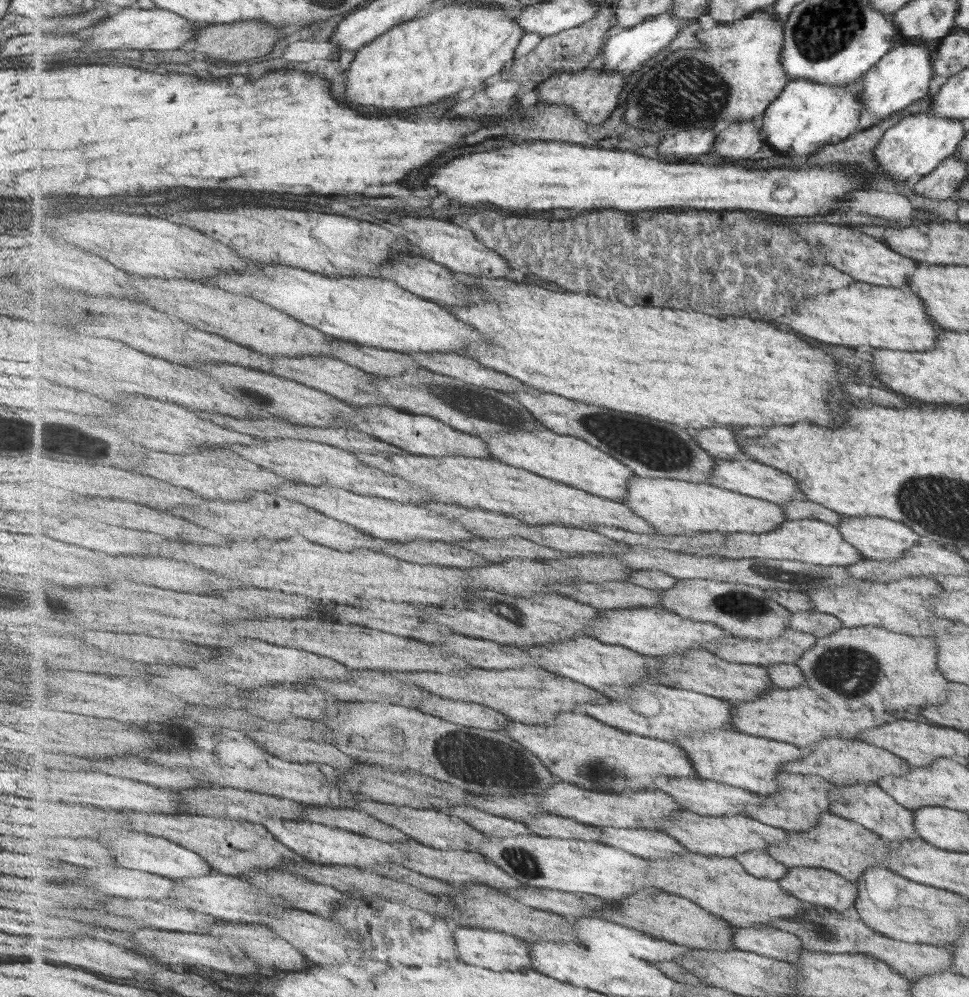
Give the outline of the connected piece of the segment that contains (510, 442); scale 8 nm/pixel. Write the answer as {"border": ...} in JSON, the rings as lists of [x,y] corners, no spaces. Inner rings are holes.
{"border":[[[545,426],[536,427],[532,431],[508,429],[493,434],[481,434],[479,437],[487,443],[492,458],[499,462],[620,503],[626,501],[629,481],[636,476],[629,466],[625,466],[605,451],[591,446],[586,440],[557,434],[551,429],[545,429]]]}

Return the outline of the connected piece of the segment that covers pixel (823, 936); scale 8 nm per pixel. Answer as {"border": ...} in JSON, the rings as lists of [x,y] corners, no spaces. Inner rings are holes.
{"border":[[[808,906],[802,916],[776,920],[776,924],[773,927],[799,936],[803,940],[803,948],[809,951],[871,955],[910,981],[927,974],[948,971],[951,967],[951,952],[947,952],[941,945],[930,947],[919,943],[905,943],[887,938],[885,935],[877,934],[877,931],[867,926],[853,912],[835,911],[834,909],[820,906],[818,908]]]}

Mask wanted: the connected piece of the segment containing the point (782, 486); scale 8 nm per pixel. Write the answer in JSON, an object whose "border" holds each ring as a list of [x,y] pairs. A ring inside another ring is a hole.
{"border":[[[746,457],[736,459],[735,461],[718,460],[715,469],[713,469],[711,479],[706,483],[737,492],[737,494],[765,499],[778,505],[787,504],[798,498],[806,499],[806,497],[803,497],[803,492],[797,486],[797,482],[795,482],[793,476],[781,472],[781,469],[773,468],[773,466],[767,464],[761,464],[761,462],[751,461]]]}

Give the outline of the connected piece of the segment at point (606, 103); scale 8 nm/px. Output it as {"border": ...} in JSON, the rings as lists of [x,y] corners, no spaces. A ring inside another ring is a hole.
{"border":[[[604,68],[587,69],[577,71],[577,74],[561,74],[553,76],[542,82],[539,88],[539,102],[549,105],[565,105],[573,109],[576,115],[585,122],[593,124],[603,124],[611,112],[619,106],[619,96],[629,80],[627,76],[633,76],[626,72],[617,72],[616,70],[604,70]]]}

